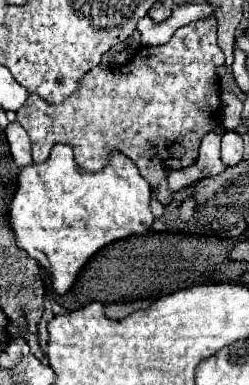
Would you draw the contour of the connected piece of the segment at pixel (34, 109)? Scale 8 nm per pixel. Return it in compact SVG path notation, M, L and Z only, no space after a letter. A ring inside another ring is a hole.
M210 17L176 29L176 33L166 45L142 47L122 67L94 67L80 81L80 87L60 105L48 105L38 95L30 95L26 103L16 111L16 115L32 141L34 163L44 163L50 155L50 149L56 143L64 143L74 149L78 165L88 171L98 171L106 165L108 153L112 149L118 149L138 165L142 177L152 187L158 187L158 197L162 205L168 205L172 201L172 195L164 179L166 169L182 169L194 165L204 133L216 129L214 115L220 107L220 89L214 71L222 63L225 63L225 55L216 43L216 19Z

